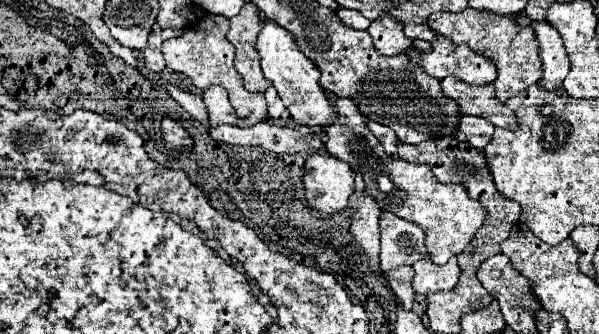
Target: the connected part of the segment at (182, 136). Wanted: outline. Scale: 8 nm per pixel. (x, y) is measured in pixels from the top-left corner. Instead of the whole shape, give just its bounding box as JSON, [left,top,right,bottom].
[162,117,192,149]

